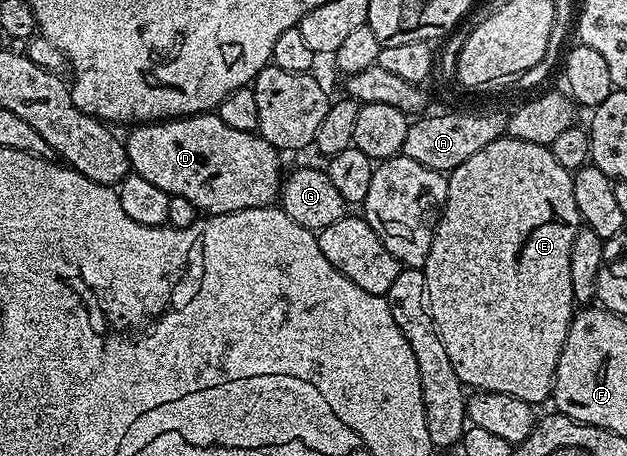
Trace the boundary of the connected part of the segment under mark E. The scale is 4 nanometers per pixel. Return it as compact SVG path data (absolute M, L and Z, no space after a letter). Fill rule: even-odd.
M504 135L489 143L489 147L481 147L477 155L469 155L469 159L461 163L461 167L451 170L447 177L447 202L443 204L443 211L439 214L439 224L435 226L433 243L429 247L429 255L422 270L425 275L427 312L431 314L441 344L449 354L449 363L453 363L453 371L457 371L457 379L461 379L468 390L513 395L533 407L539 407L546 397L548 400L552 396L557 359L561 359L569 323L577 308L573 283L569 279L569 251L573 251L573 239L580 227L577 199L573 199L572 170L561 167L561 163L553 159L551 150L546 145L525 143L521 139Z

